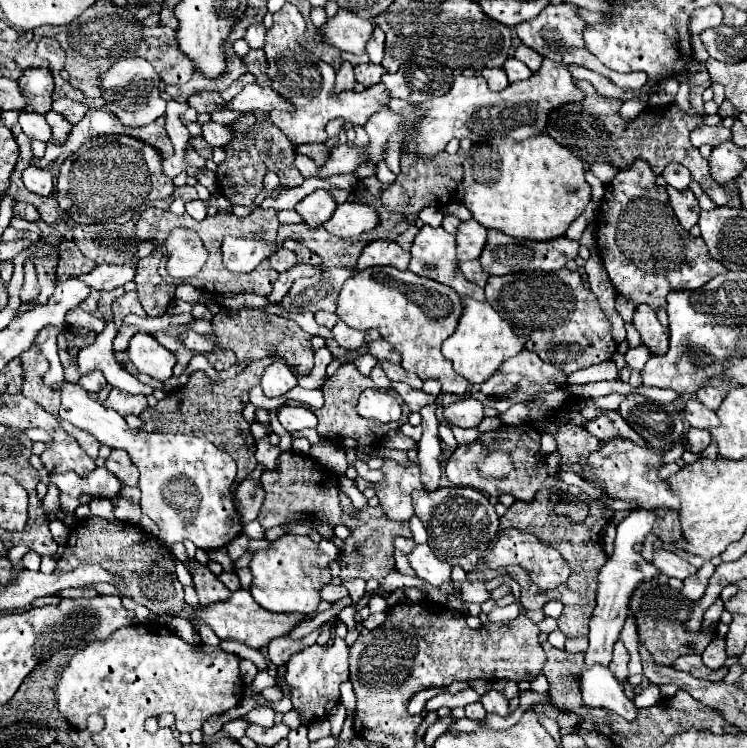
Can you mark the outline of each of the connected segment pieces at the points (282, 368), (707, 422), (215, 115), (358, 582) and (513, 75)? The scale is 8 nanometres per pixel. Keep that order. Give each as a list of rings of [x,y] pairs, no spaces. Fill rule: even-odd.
[[[272,356],[272,358],[274,358],[274,364],[268,366],[266,372],[262,374],[260,386],[268,398],[280,398],[296,386],[296,376],[292,374],[284,358],[280,356]]]
[[[688,400],[686,402],[686,408],[684,408],[684,418],[690,422],[690,426],[694,428],[714,428],[714,426],[720,426],[720,420],[716,416],[716,412],[708,410],[706,406],[702,406],[702,402],[698,400]]]
[[[225,109],[223,111],[212,112],[210,115],[214,122],[228,126],[234,123],[240,117],[241,113]]]
[[[350,578],[344,584],[346,584],[346,588],[348,588],[354,602],[358,602],[362,598],[362,594],[366,592],[366,582],[362,582],[362,578]]]
[[[508,58],[508,60],[506,60],[506,64],[504,64],[504,70],[506,70],[506,74],[508,74],[508,80],[510,80],[510,82],[526,80],[526,78],[530,78],[530,76],[532,76],[532,72],[530,72],[522,62],[518,62],[516,58]]]

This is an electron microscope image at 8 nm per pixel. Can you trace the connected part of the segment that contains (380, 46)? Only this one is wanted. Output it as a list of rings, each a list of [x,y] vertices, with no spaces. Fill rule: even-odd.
[[[376,26],[374,34],[370,36],[370,42],[366,42],[366,54],[370,56],[372,64],[382,64],[384,58],[384,32]]]

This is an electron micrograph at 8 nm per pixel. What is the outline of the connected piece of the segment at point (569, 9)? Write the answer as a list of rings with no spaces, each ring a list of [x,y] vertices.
[[[562,2],[562,4],[558,4],[558,6],[548,4],[534,20],[528,20],[528,22],[518,24],[518,26],[516,26],[516,34],[518,34],[518,38],[520,38],[526,46],[530,46],[532,50],[540,52],[542,56],[546,56],[546,58],[550,58],[550,60],[554,60],[554,62],[558,62],[558,64],[562,64],[562,66],[568,66],[568,64],[584,66],[584,68],[588,68],[588,70],[600,72],[602,76],[610,78],[610,80],[612,80],[616,86],[620,86],[620,88],[640,90],[640,88],[648,82],[648,76],[646,76],[646,74],[642,74],[642,72],[618,74],[618,72],[606,68],[604,64],[600,64],[600,62],[596,60],[596,56],[586,50],[584,40],[582,40],[582,32],[586,30],[586,26],[588,26],[588,24],[580,18],[576,6],[570,4],[570,2]]]

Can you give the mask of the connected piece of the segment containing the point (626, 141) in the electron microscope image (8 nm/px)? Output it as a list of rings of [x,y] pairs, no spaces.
[[[578,82],[578,88],[584,90],[586,100],[580,104],[566,104],[550,114],[546,134],[550,134],[558,144],[566,146],[574,156],[578,156],[586,164],[606,162],[614,168],[626,168],[636,158],[644,158],[654,174],[662,174],[664,166],[670,162],[680,162],[692,172],[692,180],[702,186],[702,190],[710,196],[716,206],[724,206],[730,200],[726,188],[718,186],[708,172],[708,160],[704,160],[690,144],[690,132],[704,124],[704,108],[702,108],[702,86],[690,86],[690,110],[680,110],[678,104],[668,108],[646,106],[634,120],[626,120],[620,116],[622,100],[606,98],[596,92],[596,88],[588,82]]]

